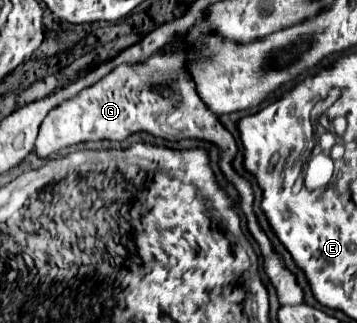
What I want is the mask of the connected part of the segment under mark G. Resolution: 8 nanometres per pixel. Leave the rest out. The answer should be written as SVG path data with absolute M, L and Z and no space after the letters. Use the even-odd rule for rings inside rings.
M185 43L169 45L165 53L157 53L157 57L151 57L149 63L141 65L121 65L115 71L111 71L107 77L103 77L99 83L93 87L83 89L77 97L61 103L61 107L53 109L39 131L39 137L35 141L35 155L39 159L49 159L51 155L57 155L63 147L85 143L85 141L125 141L129 135L137 131L145 131L153 137L161 139L199 139L213 143L219 149L219 167L223 177L235 185L239 193L239 209L247 219L247 231L251 237L257 241L263 259L265 259L265 273L269 281L273 283L277 291L277 299L281 305L299 305L303 303L303 291L297 285L295 277L285 269L281 257L273 251L269 237L261 231L257 225L255 213L253 213L253 191L251 183L239 175L233 173L231 169L231 159L237 153L237 143L233 135L219 123L217 115L205 109L195 93L195 85L189 81L183 65L183 49ZM177 49L177 53L173 53Z

